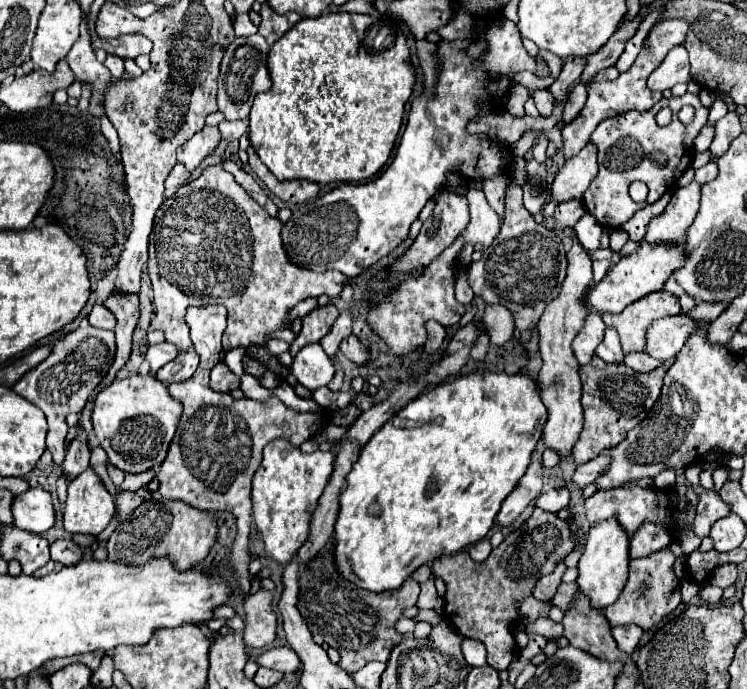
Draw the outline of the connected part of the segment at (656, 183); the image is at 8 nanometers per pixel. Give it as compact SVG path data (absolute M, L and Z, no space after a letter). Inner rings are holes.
M687 92L683 96L661 98L657 106L653 106L647 112L627 112L623 116L607 118L605 122L601 122L591 134L591 142L599 148L599 174L583 194L587 212L591 212L601 226L619 228L625 222L629 222L639 208L643 208L645 204L657 202L669 188L677 184L683 172L691 168L693 140L699 134L699 130L705 126L707 116L709 116L709 110L699 102L699 96ZM685 104L691 104L697 110L695 120L689 126L681 124L677 118L679 108ZM663 106L669 106L673 110L673 120L669 126L661 128L655 122L655 114ZM633 180L641 180L649 186L649 196L643 204L633 202L629 196L629 184Z

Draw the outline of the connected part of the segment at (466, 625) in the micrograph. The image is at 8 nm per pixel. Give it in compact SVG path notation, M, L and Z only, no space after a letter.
M535 508L519 528L513 528L505 540L491 550L485 562L471 560L465 550L437 558L433 562L433 574L447 586L443 598L443 618L451 622L461 636L481 640L487 646L489 666L495 670L507 670L517 652L511 632L511 626L519 622L517 604L533 596L537 580L551 574L555 566L573 550L573 546L575 536L569 522L561 520L555 512Z

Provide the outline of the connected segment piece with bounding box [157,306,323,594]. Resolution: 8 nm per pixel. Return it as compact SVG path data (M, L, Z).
M189 306L187 326L191 328L191 340L201 362L197 372L181 384L171 384L169 394L183 404L183 414L175 438L169 446L167 458L159 468L159 494L169 500L179 500L195 506L203 512L233 512L237 516L237 538L231 546L231 576L235 578L239 590L249 594L249 528L251 518L251 480L261 466L263 448L275 438L287 438L293 446L301 446L323 426L323 416L301 414L287 408L277 398L265 402L241 398L233 400L229 394L211 392L209 370L217 364L221 356L221 336L227 326L225 306Z

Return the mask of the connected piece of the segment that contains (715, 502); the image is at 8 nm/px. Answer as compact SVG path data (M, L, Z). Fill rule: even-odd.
M703 490L697 506L697 518L695 518L695 532L705 538L709 534L709 528L719 518L731 514L731 506L719 498L719 492L715 490Z

